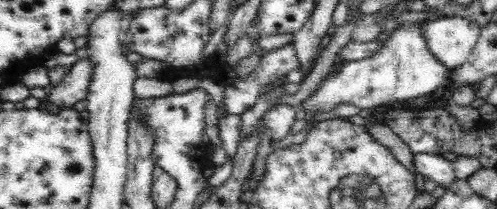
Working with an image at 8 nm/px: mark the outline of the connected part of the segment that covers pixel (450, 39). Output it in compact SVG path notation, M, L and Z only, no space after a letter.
M461 16L426 20L423 26L430 52L450 70L462 66L467 60L481 33L477 22Z

